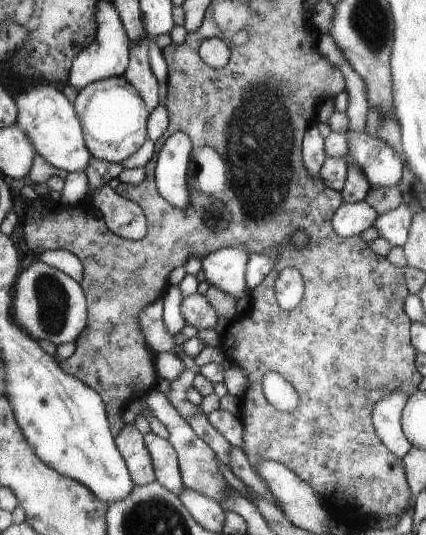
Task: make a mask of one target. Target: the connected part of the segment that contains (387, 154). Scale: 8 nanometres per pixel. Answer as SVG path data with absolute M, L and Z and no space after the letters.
M356 131L346 132L349 157L368 179L371 187L397 186L405 162L388 142L370 135L359 137Z

